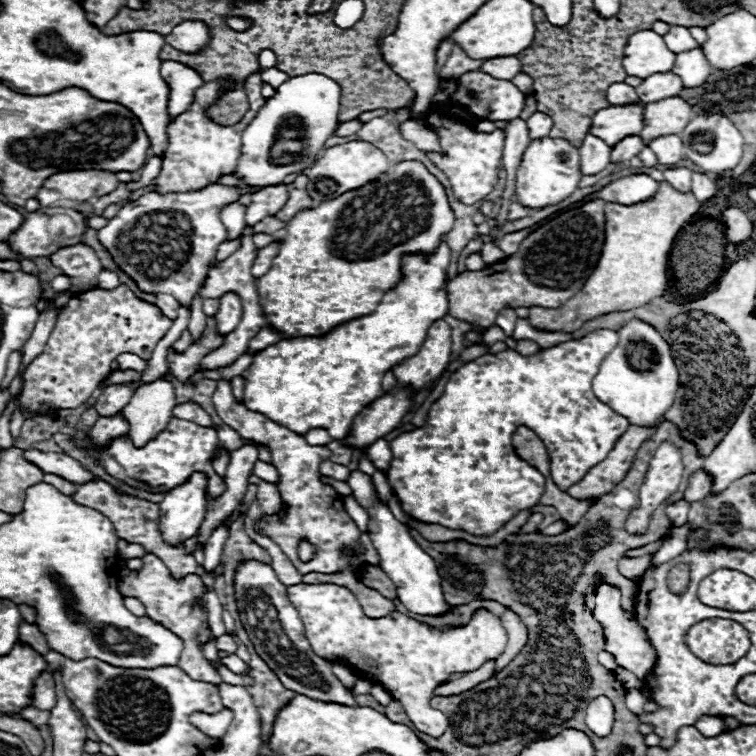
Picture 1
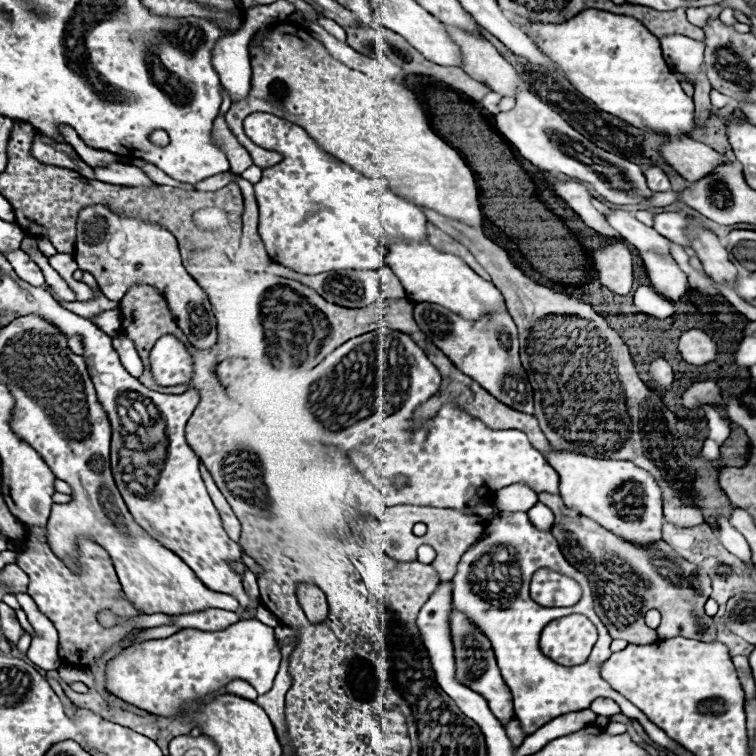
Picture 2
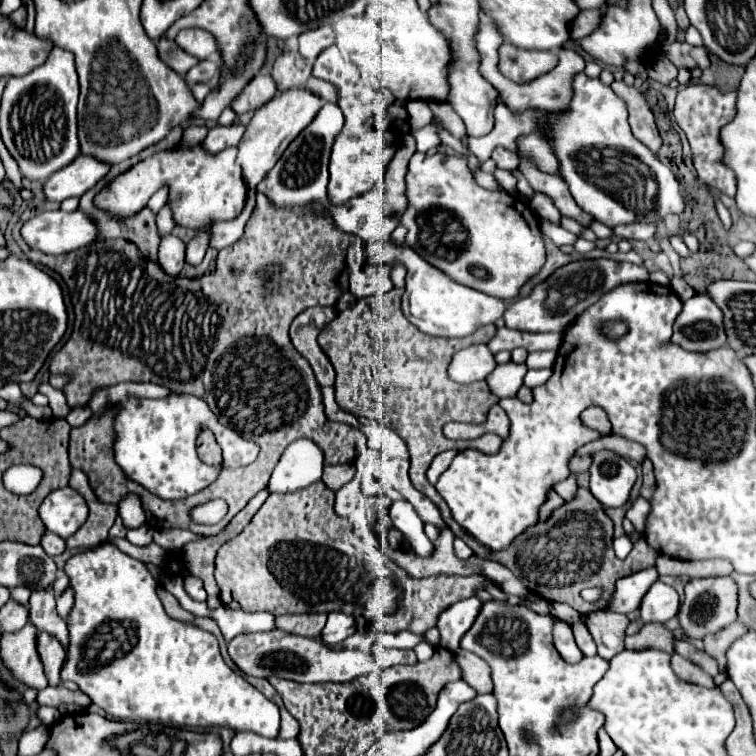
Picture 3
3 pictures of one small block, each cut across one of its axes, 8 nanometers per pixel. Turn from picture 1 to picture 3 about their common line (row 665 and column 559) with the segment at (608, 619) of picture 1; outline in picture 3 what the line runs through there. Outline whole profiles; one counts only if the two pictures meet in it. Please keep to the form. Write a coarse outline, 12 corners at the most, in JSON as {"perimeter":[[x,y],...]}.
{"perimeter":[[554,618],[554,646],[570,664],[584,658],[570,624]]}

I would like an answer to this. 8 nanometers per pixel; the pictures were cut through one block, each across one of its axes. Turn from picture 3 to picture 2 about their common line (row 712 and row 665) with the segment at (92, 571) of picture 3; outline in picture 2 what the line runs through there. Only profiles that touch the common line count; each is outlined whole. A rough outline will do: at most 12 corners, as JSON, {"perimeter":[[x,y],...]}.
{"perimeter":[[184,628],[106,664],[116,696],[184,714],[234,678],[258,694],[280,666],[274,628]]}

